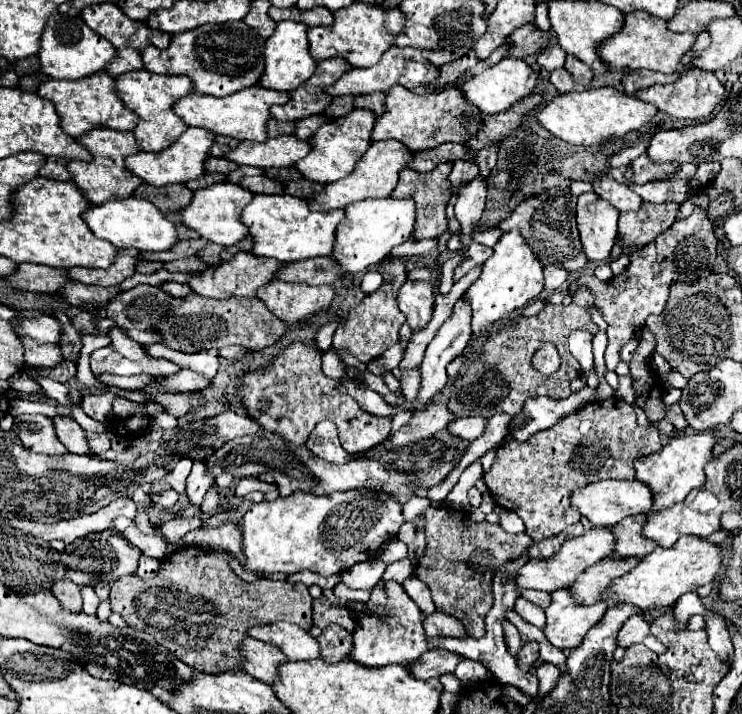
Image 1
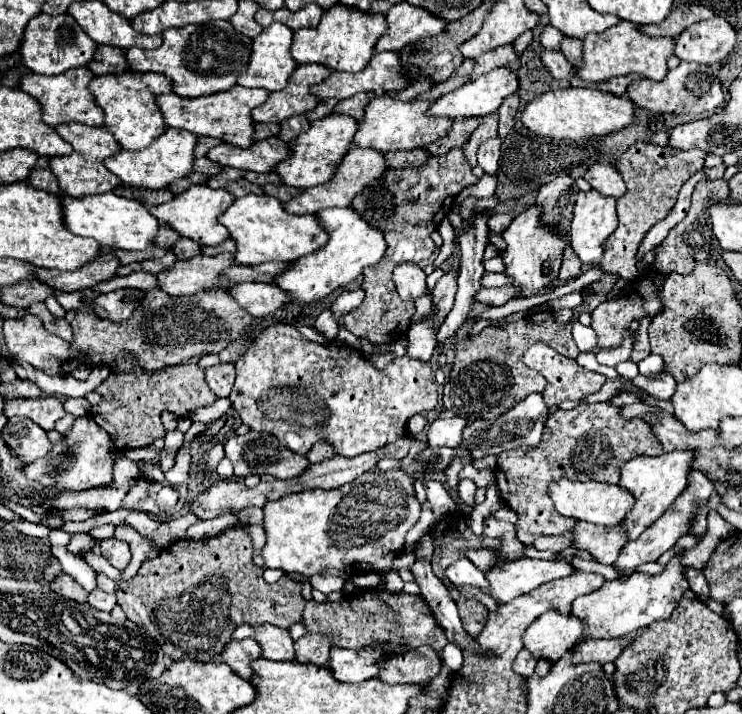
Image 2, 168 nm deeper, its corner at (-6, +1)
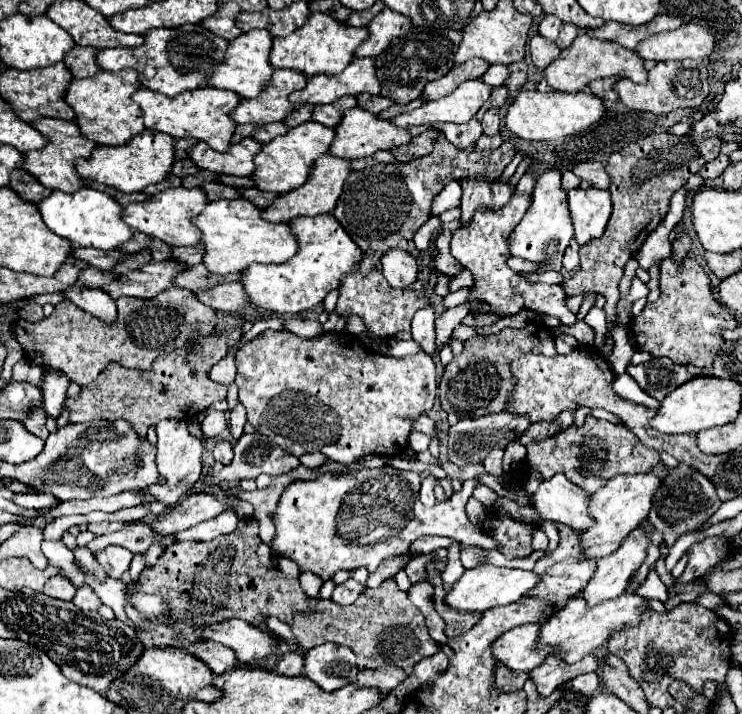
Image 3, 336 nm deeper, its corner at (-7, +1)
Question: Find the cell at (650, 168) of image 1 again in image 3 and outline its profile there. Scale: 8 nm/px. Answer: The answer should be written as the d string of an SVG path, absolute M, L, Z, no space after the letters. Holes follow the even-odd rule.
M666 131L648 135L644 139L638 139L634 143L624 145L620 151L612 153L606 171L612 177L610 193L612 193L612 203L614 211L612 217L606 225L604 237L592 241L592 245L582 245L580 247L580 269L570 277L570 281L564 281L564 289L568 295L580 295L580 293L602 293L606 297L606 321L608 321L608 335L606 341L600 345L600 355L610 357L614 351L614 339L612 339L612 327L618 325L618 315L616 315L616 303L620 301L620 291L618 283L624 277L624 267L628 259L636 255L636 251L642 247L646 241L646 235L656 229L656 225L666 217L670 209L670 197L680 189L684 183L680 183L682 171L686 167L696 165L696 171L712 161L720 153L720 141L716 137L710 137L708 141L692 141L690 135L674 137L668 135Z

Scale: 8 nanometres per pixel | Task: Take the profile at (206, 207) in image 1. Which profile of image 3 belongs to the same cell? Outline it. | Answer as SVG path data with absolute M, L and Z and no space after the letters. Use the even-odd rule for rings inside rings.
M174 187L164 193L158 193L150 201L144 203L132 203L124 209L124 221L132 225L132 229L142 231L150 237L158 237L166 241L172 247L182 247L182 245L196 245L200 243L200 229L192 223L192 219L208 205L206 191L200 187L186 189L186 187Z

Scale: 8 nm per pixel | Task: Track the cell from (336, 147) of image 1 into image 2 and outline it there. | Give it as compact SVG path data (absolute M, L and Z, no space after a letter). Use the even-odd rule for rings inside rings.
M333 113L319 121L313 121L307 131L303 131L299 137L289 141L291 157L283 159L283 163L279 161L279 165L275 165L273 171L279 175L283 185L297 187L297 189L309 189L309 187L327 183L333 177L343 155L349 151L355 131L357 131L357 121L345 115Z

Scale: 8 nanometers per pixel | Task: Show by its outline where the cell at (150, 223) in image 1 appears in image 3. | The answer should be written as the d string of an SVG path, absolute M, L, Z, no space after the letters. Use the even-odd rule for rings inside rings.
M80 189L72 195L62 191L52 191L44 201L38 203L44 223L60 237L72 241L74 247L96 247L102 251L118 249L132 239L134 229L124 221L124 207L110 195L96 189Z

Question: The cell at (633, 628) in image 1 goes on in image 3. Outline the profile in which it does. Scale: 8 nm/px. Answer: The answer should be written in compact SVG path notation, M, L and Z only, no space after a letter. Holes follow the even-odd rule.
M552 653L552 655L546 657L544 665L536 667L534 671L530 671L530 679L536 683L540 695L546 697L552 691L556 691L562 683L568 683L578 675L584 675L584 673L590 673L590 671L598 671L600 667L602 667L602 657L598 657L594 653L584 657L578 663L572 663L572 665L568 665L560 657L560 653Z

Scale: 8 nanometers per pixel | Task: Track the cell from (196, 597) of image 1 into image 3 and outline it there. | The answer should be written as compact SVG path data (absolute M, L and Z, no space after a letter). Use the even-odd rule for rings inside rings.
M250 519L252 527L244 531L236 529L234 533L220 535L212 541L176 541L166 547L164 555L156 565L146 567L138 581L130 581L128 589L138 593L154 593L168 601L170 625L158 621L146 621L140 617L140 611L132 605L126 605L126 615L138 625L140 631L150 633L156 647L176 647L194 651L196 643L204 641L202 631L208 625L216 625L238 617L242 621L260 625L266 617L278 617L284 623L292 621L296 609L304 609L306 593L300 589L298 579L286 579L280 571L268 571L260 565L256 549L260 537L256 533L256 521Z

